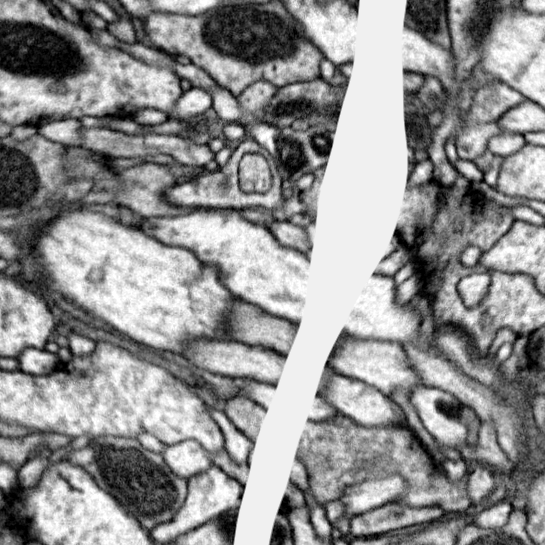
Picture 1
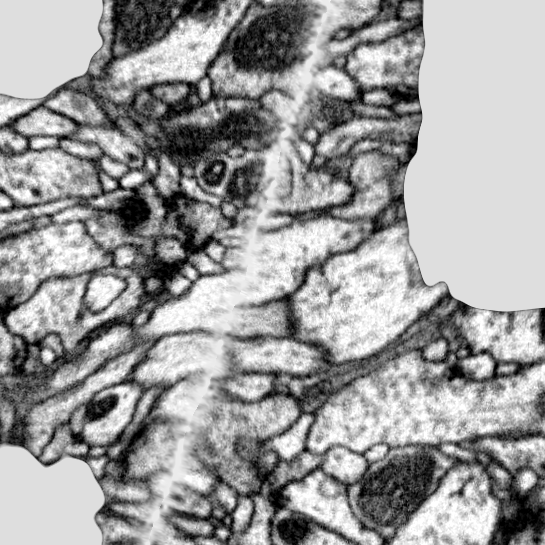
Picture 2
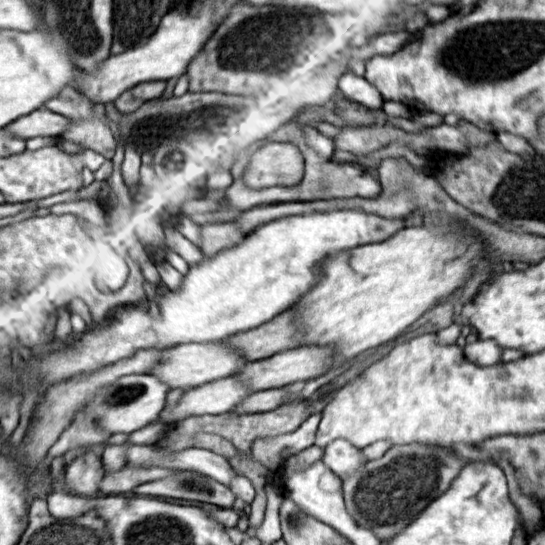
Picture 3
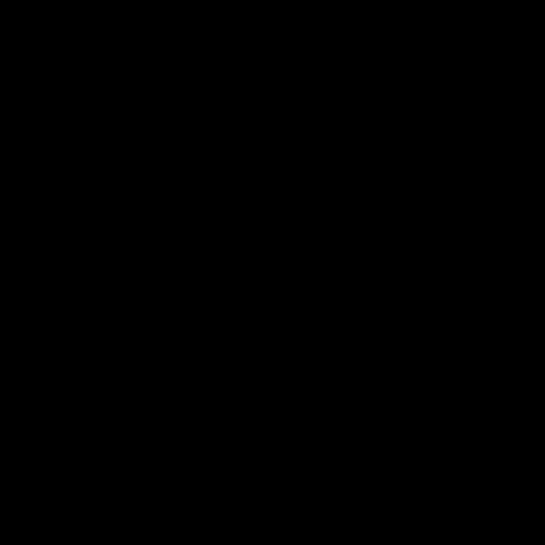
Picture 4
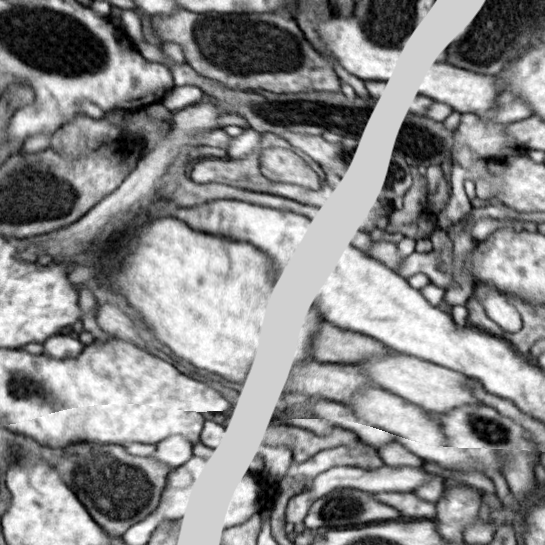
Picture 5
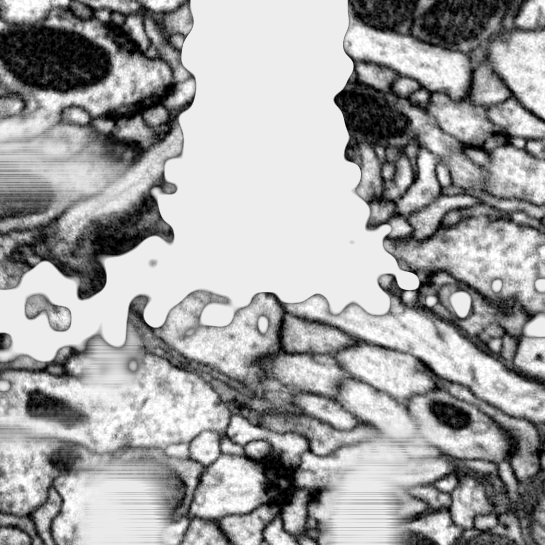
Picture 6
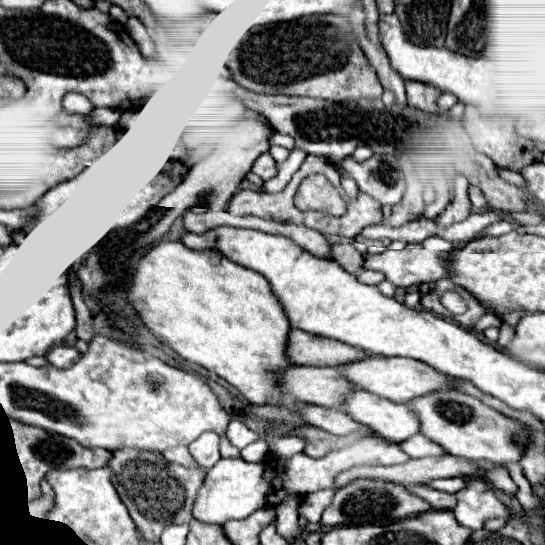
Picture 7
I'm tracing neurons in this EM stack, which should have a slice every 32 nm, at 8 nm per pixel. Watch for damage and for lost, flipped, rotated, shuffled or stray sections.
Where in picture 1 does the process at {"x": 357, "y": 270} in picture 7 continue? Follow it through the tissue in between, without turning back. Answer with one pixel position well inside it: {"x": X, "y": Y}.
{"x": 285, "y": 234}

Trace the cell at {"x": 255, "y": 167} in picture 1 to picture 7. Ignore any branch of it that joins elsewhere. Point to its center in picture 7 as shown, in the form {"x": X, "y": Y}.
{"x": 316, "y": 194}

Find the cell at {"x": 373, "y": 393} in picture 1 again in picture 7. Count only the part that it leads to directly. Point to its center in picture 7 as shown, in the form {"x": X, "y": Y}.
{"x": 392, "y": 421}

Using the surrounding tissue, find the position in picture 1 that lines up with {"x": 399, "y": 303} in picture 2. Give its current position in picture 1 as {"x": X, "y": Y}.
{"x": 113, "y": 295}

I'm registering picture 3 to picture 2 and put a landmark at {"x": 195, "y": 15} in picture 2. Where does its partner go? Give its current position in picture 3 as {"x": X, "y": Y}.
{"x": 181, "y": 13}

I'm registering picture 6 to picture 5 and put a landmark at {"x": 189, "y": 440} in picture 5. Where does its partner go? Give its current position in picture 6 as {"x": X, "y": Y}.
{"x": 217, "y": 437}

